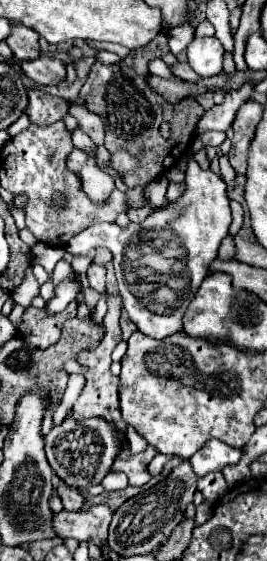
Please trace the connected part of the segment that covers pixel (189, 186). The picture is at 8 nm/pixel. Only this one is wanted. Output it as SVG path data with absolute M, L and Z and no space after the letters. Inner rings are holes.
M192 158L186 170L186 188L182 196L164 208L148 214L140 224L120 228L116 224L92 224L64 246L72 256L86 254L88 248L106 246L114 256L118 290L124 298L124 310L136 328L150 338L166 338L182 330L182 316L192 302L198 286L206 278L208 264L216 258L220 242L228 236L230 206L226 182L212 170L202 170ZM142 252L158 252L172 264L160 264L152 272L142 272Z

